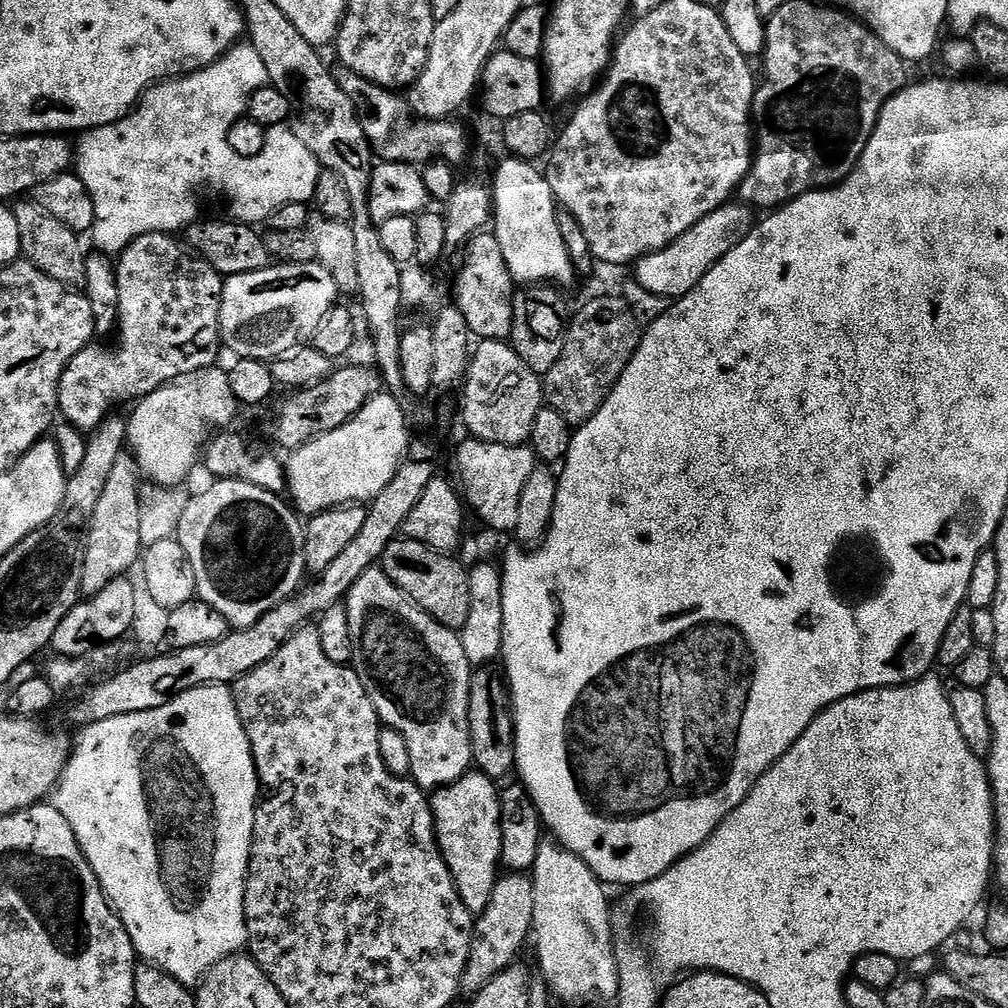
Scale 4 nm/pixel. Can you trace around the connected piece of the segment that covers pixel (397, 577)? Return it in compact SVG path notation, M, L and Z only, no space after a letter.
M397 538L386 546L379 567L384 573L410 597L422 611L430 614L442 626L459 630L466 626L466 617L470 614L470 582L468 568L456 561L455 555L436 552L417 540Z

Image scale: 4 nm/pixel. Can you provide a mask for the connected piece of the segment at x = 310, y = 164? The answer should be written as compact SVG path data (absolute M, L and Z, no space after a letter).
M237 42L235 46L229 50L225 56L218 57L213 64L200 68L196 72L189 72L186 76L178 76L169 78L163 82L157 83L144 93L138 107L129 112L116 124L107 124L101 128L87 129L79 137L78 143L74 148L74 172L80 177L81 182L86 186L86 190L90 194L94 202L94 212L96 214L96 222L91 230L91 235L96 236L95 247L103 252L105 256L113 258L119 257L120 253L125 252L130 246L130 242L134 242L138 238L142 238L146 234L154 234L155 232L163 232L165 234L176 234L181 230L186 230L191 224L197 223L196 216L196 192L213 192L216 196L221 196L228 203L231 219L241 224L251 224L260 226L267 222L273 214L278 210L282 210L282 206L294 206L295 204L308 204L315 201L316 187L318 186L318 178L322 171L320 163L311 158L303 158L304 160L295 160L294 157L288 156L285 160L279 160L271 154L265 156L255 156L255 158L242 158L238 154L234 154L234 150L230 150L230 142L228 135L230 134L230 126L234 126L234 122L238 122L245 115L250 98L260 88L265 87L269 83L266 74L266 62L262 62L262 57L258 55L258 50L254 50L254 46L250 42Z

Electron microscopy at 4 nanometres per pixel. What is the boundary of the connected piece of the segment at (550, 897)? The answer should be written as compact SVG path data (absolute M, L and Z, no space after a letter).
M551 838L541 839L538 858L530 869L534 886L534 918L532 936L536 940L536 960L540 963L543 983L549 993L568 1004L588 1004L591 1000L615 1001L620 992L620 965L616 963L617 941L614 939L614 912L608 909L608 896L605 885L570 850L557 844Z

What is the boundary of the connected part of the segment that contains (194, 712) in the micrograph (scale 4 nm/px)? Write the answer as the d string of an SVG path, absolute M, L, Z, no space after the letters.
M207 684L204 688L195 688L166 701L162 706L158 706L158 710L106 718L106 722L91 724L79 735L80 737L74 740L74 747L71 749L64 773L56 783L54 793L56 808L62 814L62 818L70 822L70 830L74 830L78 846L90 862L100 883L100 889L108 897L108 903L116 911L116 915L120 917L122 926L126 926L126 934L130 934L130 942L137 957L156 968L161 968L185 986L199 985L209 968L213 968L228 956L243 953L248 943L244 917L244 891L252 853L256 805L262 793L256 763L252 757L252 747L246 738L246 730L236 709L233 689L227 684Z

